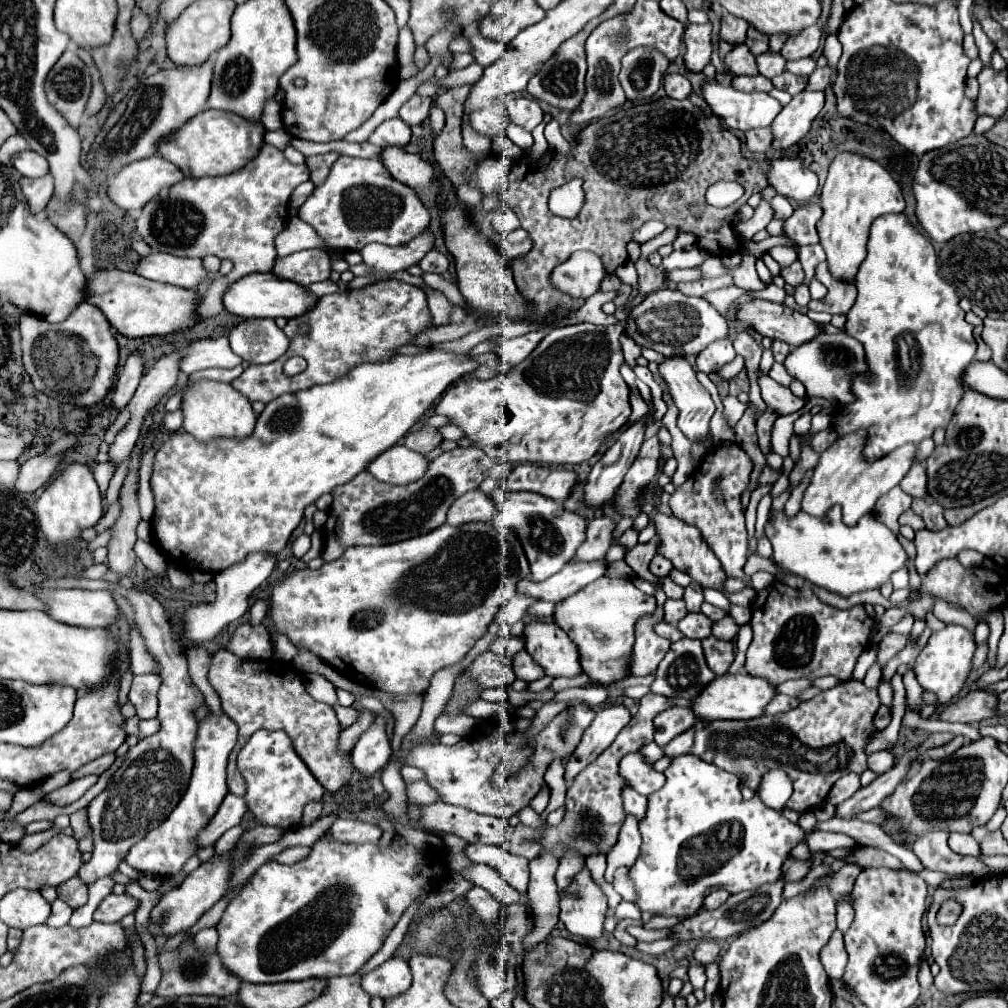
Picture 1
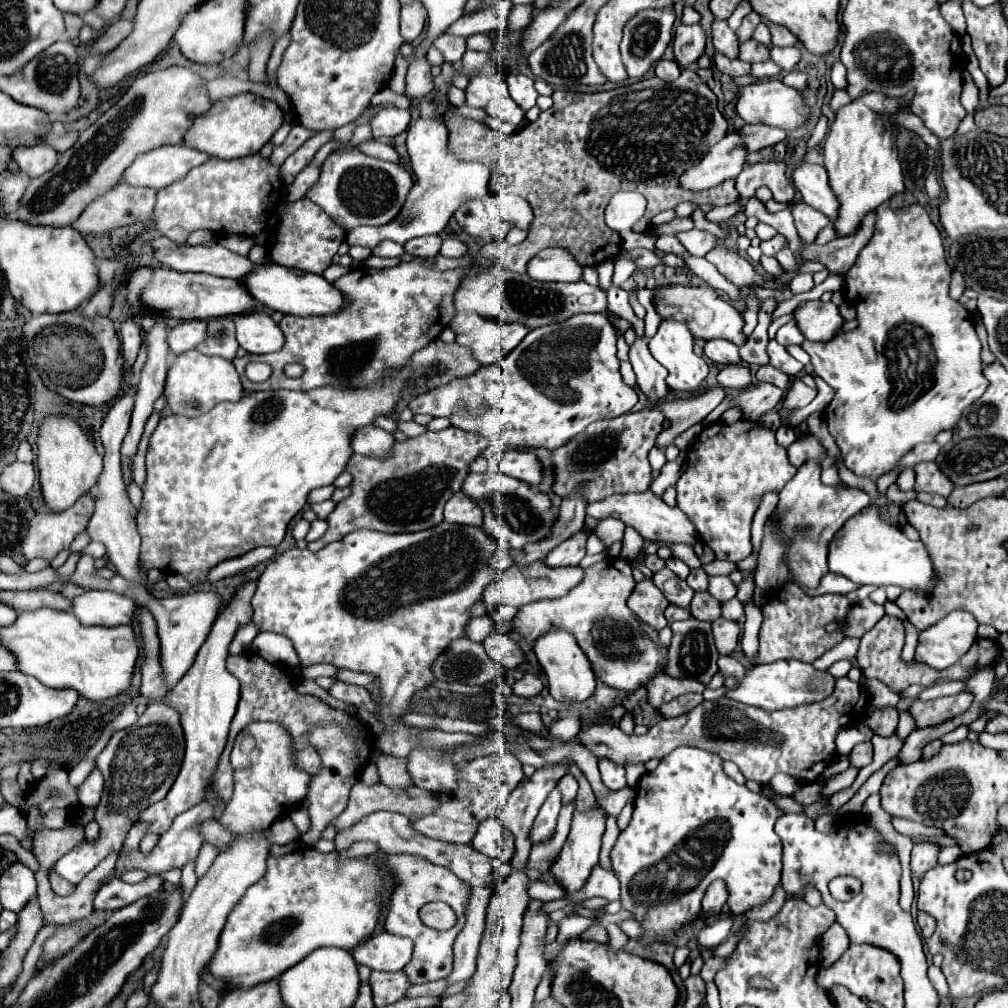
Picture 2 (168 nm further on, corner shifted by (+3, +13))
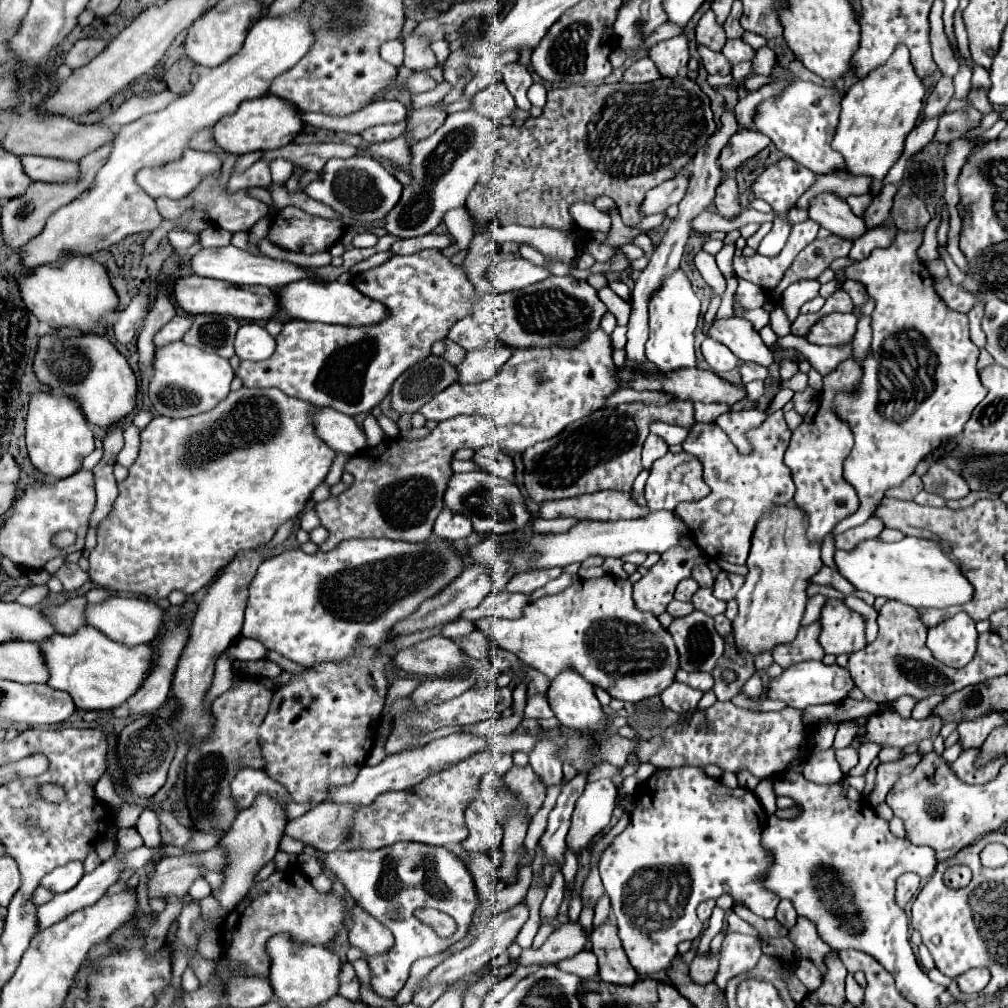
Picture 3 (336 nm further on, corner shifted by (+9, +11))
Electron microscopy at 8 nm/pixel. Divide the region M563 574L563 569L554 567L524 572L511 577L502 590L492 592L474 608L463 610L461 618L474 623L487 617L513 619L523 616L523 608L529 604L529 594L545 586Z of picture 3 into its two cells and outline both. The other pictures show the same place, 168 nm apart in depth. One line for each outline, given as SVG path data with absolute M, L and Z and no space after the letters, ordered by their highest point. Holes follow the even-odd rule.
M557 567L524 572L516 575L516 577L511 577L503 589L506 592L529 595L545 586L547 582L555 580L561 574L563 574L563 569Z
M504 589L492 592L474 608L463 610L461 618L474 623L487 617L513 619L523 616L523 608L529 604L529 595L506 592Z

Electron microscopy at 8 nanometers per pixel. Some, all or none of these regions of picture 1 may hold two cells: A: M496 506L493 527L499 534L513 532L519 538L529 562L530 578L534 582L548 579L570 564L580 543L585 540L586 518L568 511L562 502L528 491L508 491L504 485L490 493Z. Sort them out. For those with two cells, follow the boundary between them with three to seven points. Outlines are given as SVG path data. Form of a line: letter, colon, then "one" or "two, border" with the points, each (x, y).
A: one

